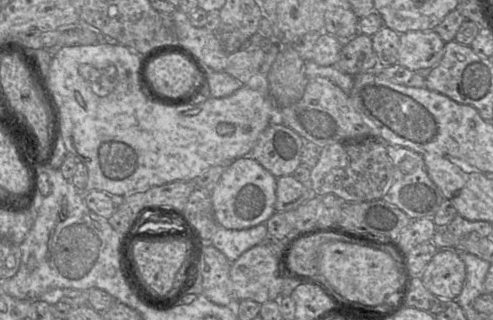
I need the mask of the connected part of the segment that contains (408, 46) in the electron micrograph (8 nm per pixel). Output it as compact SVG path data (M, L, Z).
M408 31L400 34L398 64L417 72L432 68L444 55L445 42L435 31Z

